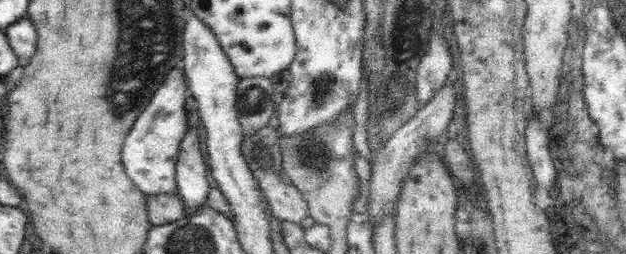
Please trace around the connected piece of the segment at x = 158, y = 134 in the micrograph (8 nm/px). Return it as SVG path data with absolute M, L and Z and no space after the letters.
M180 66L174 67L165 81L156 89L147 109L137 117L123 145L123 165L131 181L145 193L157 195L177 192L176 161L181 140L187 131L186 97L189 93L186 74Z

